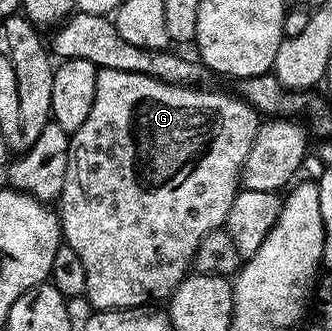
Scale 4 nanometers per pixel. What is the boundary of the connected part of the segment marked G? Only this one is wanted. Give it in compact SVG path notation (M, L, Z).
M99 69L96 75L96 99L92 99L92 111L88 111L88 119L84 119L84 124L70 138L68 175L64 179L64 191L56 209L62 223L63 242L70 245L72 251L80 255L80 263L84 263L84 275L88 279L84 296L89 299L90 306L94 310L131 309L137 305L165 302L191 272L194 256L198 254L204 235L225 226L228 209L232 207L232 199L240 188L242 167L248 159L248 151L252 151L252 143L258 134L260 114L248 102L243 101L241 96L233 92L217 93L210 88L170 85L146 74Z

